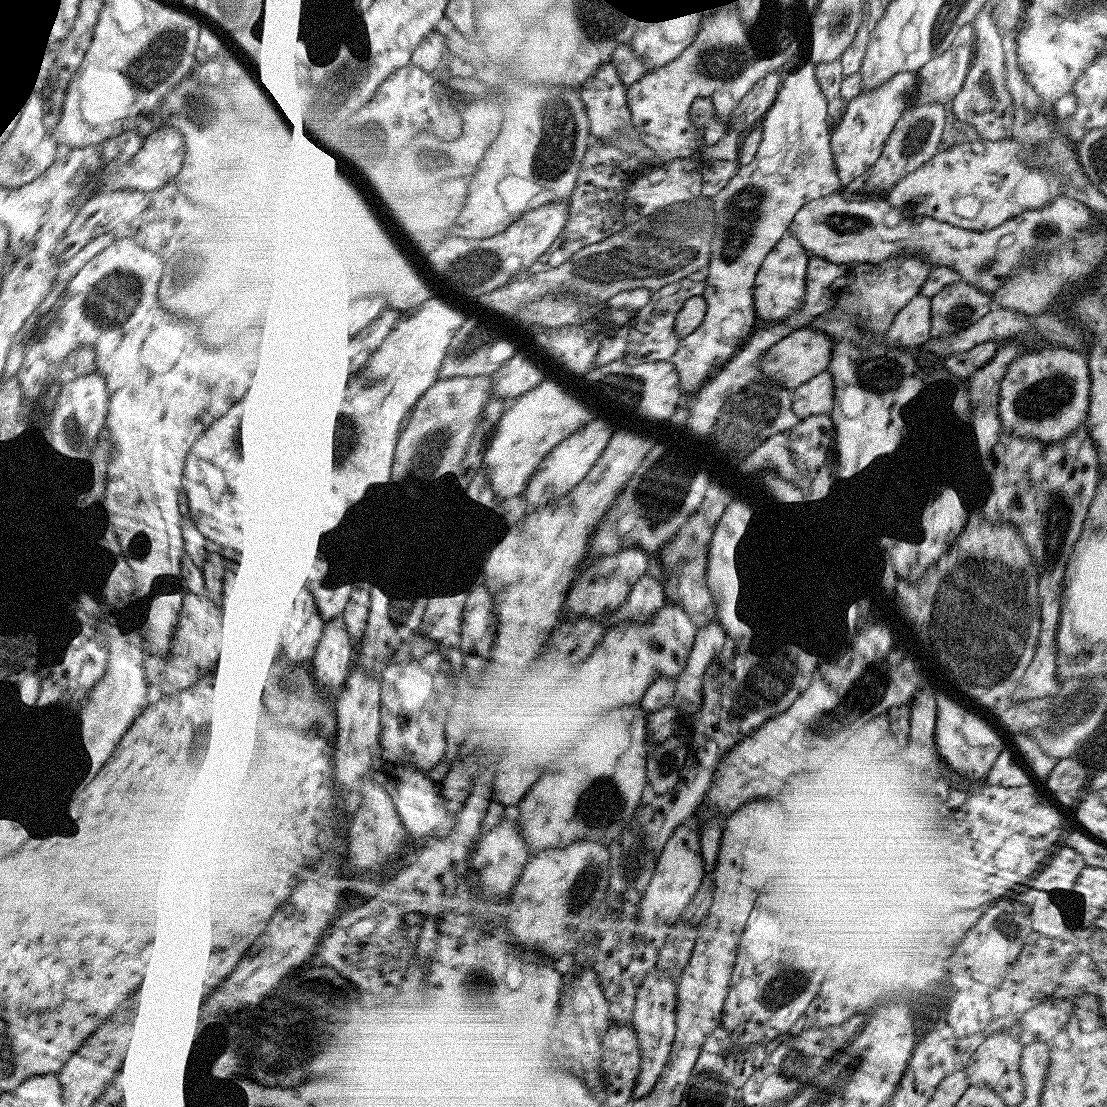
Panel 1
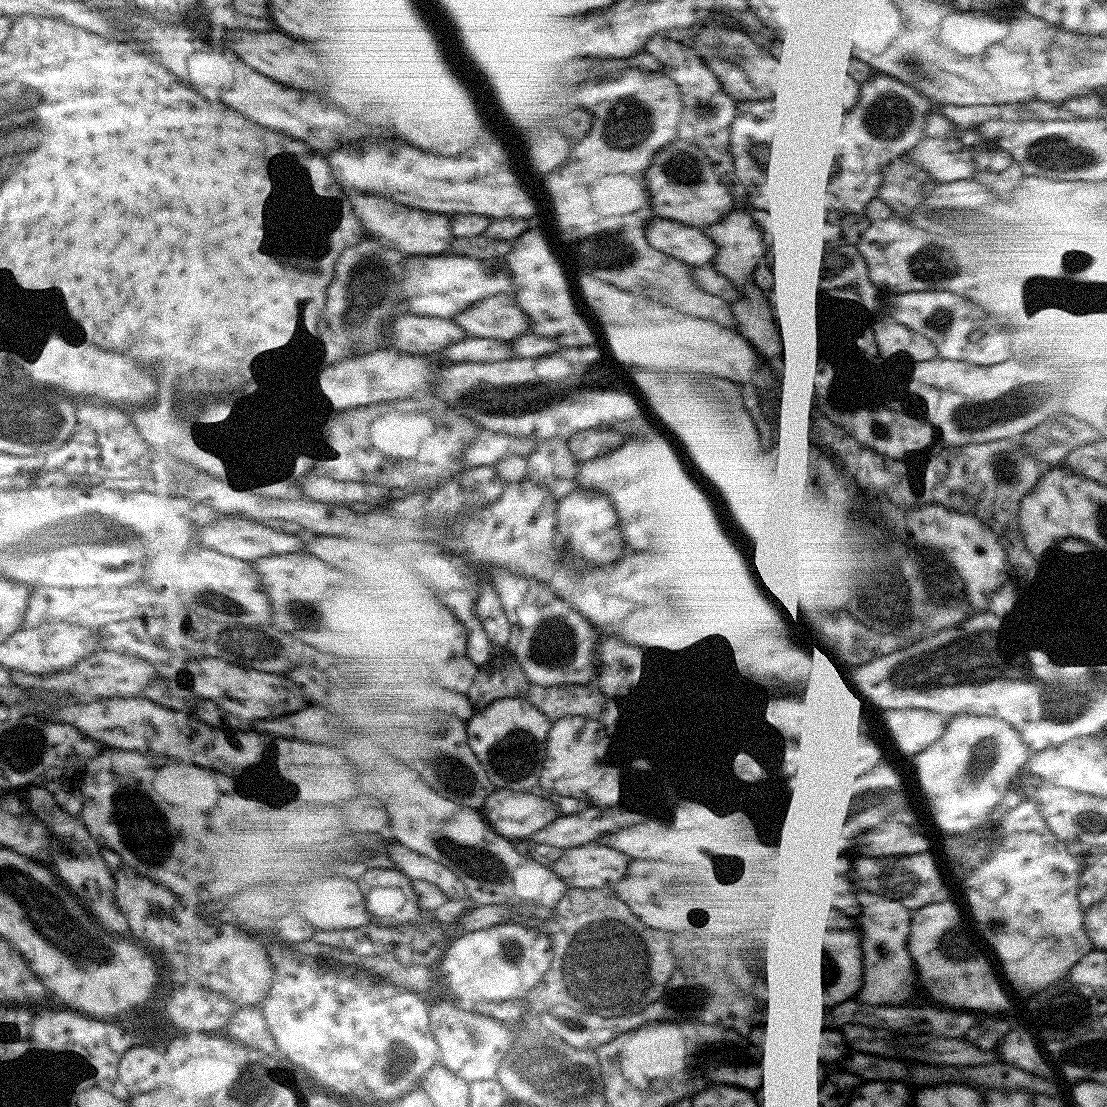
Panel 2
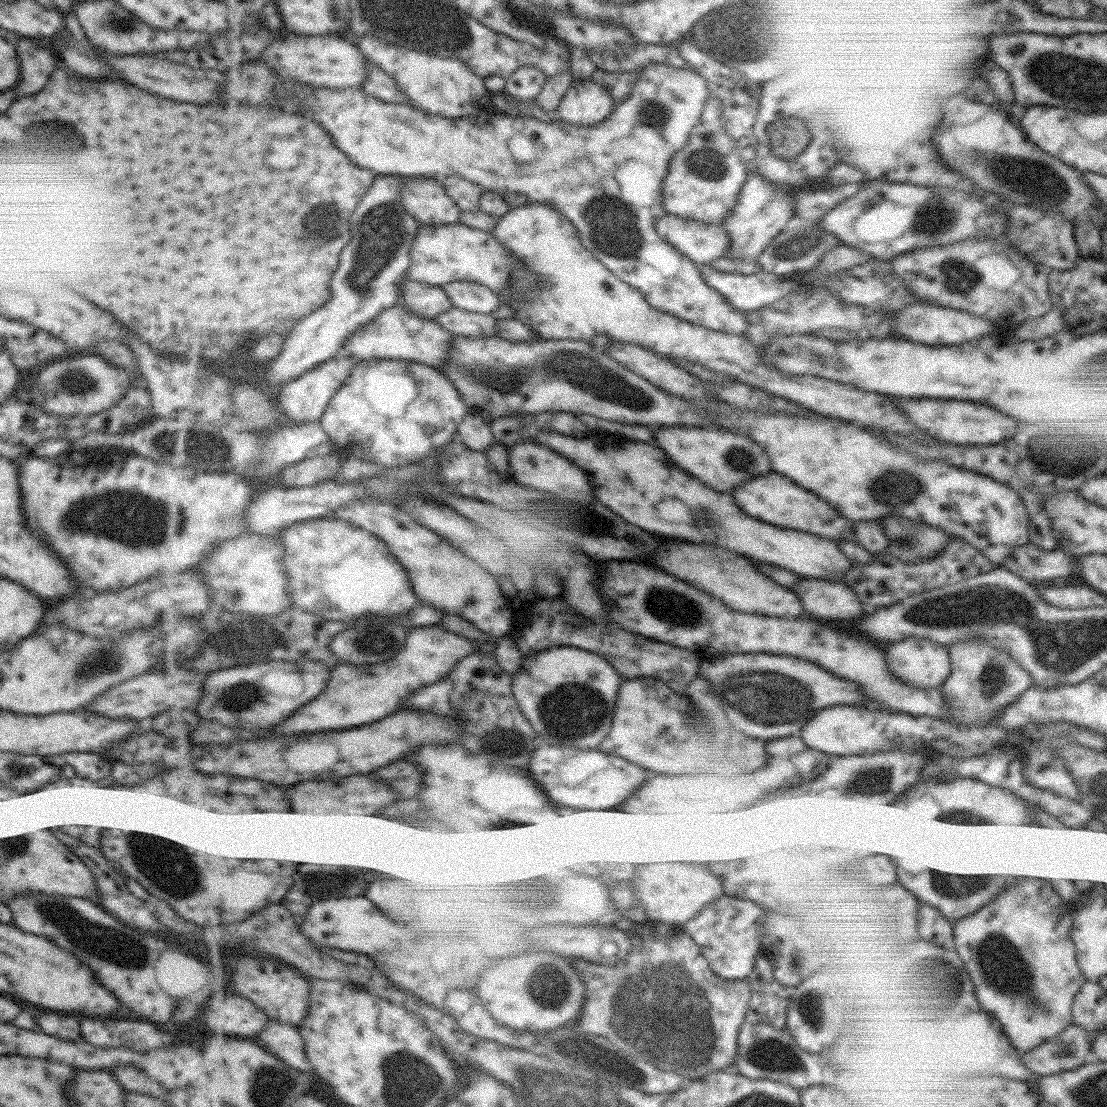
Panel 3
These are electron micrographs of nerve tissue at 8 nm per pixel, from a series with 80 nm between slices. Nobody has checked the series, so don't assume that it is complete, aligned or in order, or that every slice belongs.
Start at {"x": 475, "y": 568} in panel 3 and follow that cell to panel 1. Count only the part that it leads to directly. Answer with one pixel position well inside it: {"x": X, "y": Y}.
{"x": 618, "y": 672}

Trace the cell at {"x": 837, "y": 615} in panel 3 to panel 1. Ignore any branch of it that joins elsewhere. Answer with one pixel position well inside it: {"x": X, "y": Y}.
{"x": 690, "y": 315}

